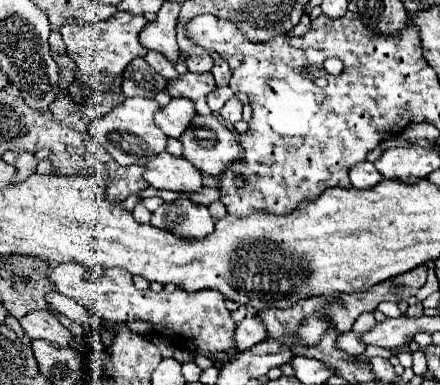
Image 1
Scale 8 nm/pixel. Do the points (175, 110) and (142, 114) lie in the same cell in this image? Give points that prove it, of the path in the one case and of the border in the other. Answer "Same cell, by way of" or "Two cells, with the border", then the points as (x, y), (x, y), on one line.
Two cells, with the border (161, 107), (161, 109), (154, 115), (154, 123), (169, 138)

